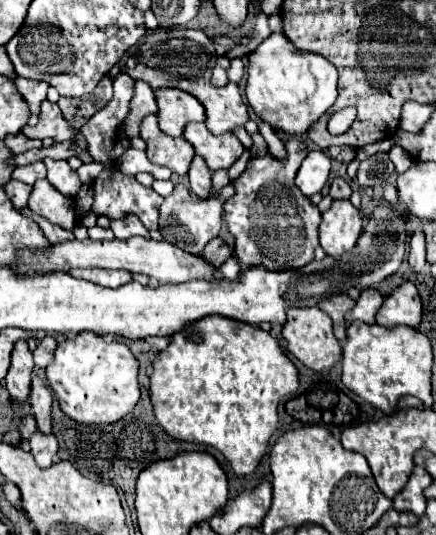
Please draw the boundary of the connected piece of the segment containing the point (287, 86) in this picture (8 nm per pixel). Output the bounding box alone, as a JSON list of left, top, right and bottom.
[245,32,337,138]

